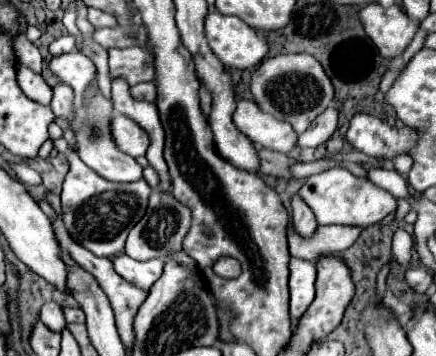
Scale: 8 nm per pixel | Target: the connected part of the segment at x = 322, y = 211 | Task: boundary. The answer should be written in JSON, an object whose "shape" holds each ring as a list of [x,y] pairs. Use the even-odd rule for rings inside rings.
{"shape":[[[330,168],[326,172],[310,176],[300,188],[300,196],[312,208],[318,224],[348,224],[366,228],[380,222],[398,208],[398,198],[372,184],[368,178],[354,176],[346,168]]]}

